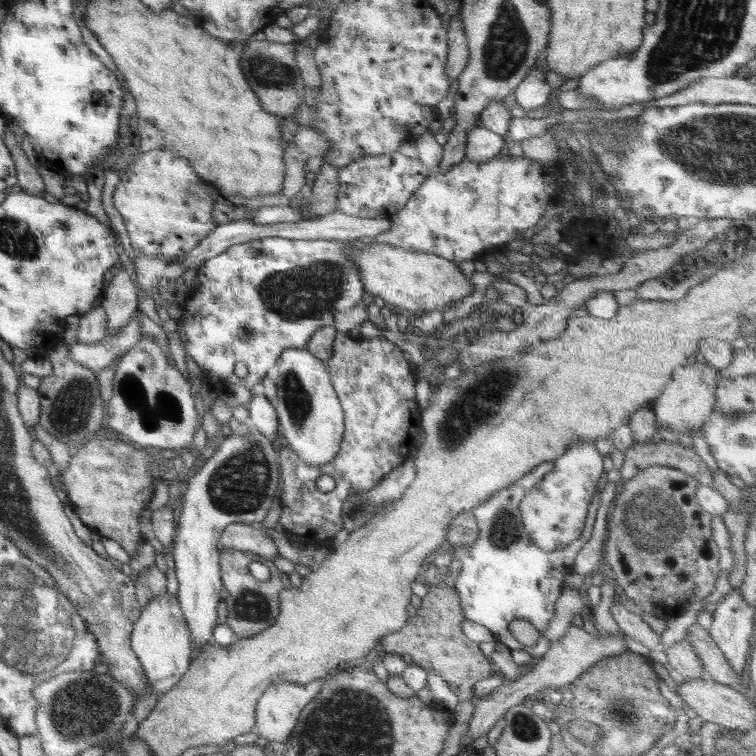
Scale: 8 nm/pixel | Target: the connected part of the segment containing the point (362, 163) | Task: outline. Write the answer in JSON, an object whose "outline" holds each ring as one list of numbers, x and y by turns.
{"outline":[[396,150,385,155,368,155,366,157,356,159,356,161,353,163,342,167,339,170,338,176,338,184,340,185,340,188,338,188,337,210,343,214,346,214,347,216,352,216,355,218,384,218,386,220,390,220,394,214,397,214,400,210,403,210,408,202,408,199,410,196,412,196,412,193,424,182,424,180,426,180,426,177,431,174,431,171,429,171,418,158,408,158,408,160,406,160,406,164,398,164,398,156,404,156,404,154,400,154,400,152]]}

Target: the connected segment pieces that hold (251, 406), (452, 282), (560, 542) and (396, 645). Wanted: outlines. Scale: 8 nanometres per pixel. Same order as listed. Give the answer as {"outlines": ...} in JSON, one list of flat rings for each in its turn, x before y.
{"outlines":[[[259,389,255,396,246,407,250,413,249,417,252,421,252,428,256,428,257,432,271,442,276,439,279,429,279,421,274,405,264,396]],[[371,243,362,250,344,248,344,253,350,261,354,261,354,265,358,265,360,281,364,283,367,294,380,296,386,304,393,304,416,315,432,310,445,311,454,302,460,302,474,292,471,277,460,271,456,261,432,253,408,252,403,248,391,248,390,244]],[[587,443,569,445,568,451,553,461,553,471,520,503,524,532,548,553,563,548,576,540,583,530,588,506,596,493,596,485,605,470,603,457,596,446]],[[448,581,441,585,426,584,428,593,422,598,421,607,409,616,400,630,383,636,379,641,389,654,411,656,414,665,433,671,447,679,450,689,459,701,469,701,475,696,474,684,489,678,494,664,478,647,478,643,470,640,462,632,461,624,464,613,460,607,460,597,453,585]]]}

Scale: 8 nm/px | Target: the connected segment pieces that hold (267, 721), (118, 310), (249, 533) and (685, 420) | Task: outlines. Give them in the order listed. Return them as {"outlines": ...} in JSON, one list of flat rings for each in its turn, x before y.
{"outlines":[[[327,677,317,678,308,684,296,684,294,682,278,682,264,690,262,697,255,707,254,731,263,736,269,742,286,742,298,722,300,710,305,708,320,692]],[[120,263,118,273,103,290,101,306,107,314,108,324,105,338,114,338,132,320,138,308,137,290,130,276]],[[239,522,226,526,220,535,219,545,225,549,252,552,266,559,280,556,269,533,253,523]],[[696,362,676,368,659,398,651,406,657,422,674,432,676,436,700,429,709,422,709,417,712,417,719,376,722,376,721,370,710,364]]]}

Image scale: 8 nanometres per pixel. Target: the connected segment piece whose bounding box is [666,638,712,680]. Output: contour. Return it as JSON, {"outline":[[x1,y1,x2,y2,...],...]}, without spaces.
{"outline":[[684,638,667,650,668,667,673,668,686,679,702,678,712,680,710,673,704,669,704,663,692,649,692,643]]}

